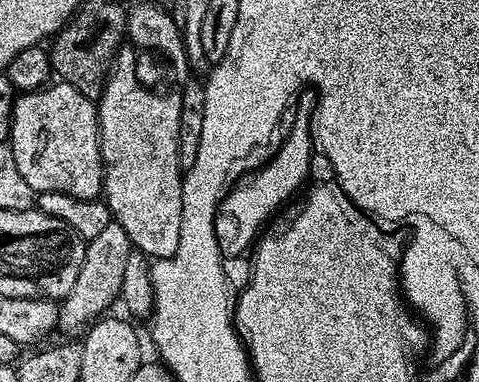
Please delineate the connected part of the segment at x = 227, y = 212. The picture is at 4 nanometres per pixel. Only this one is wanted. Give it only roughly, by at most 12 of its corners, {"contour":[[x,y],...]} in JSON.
{"contour":[[317,92],[296,96],[272,159],[215,213],[224,258],[244,256],[309,179]]}

